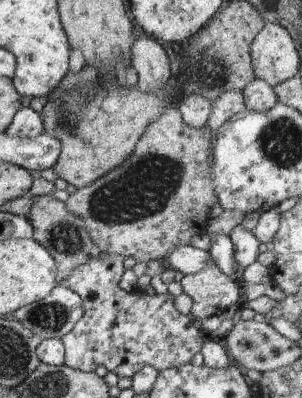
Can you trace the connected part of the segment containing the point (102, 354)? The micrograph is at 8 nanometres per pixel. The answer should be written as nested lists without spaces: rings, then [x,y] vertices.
[[[102,252],[99,258],[77,266],[69,278],[59,282],[63,287],[69,287],[81,296],[85,312],[81,320],[73,326],[73,330],[62,336],[64,364],[76,371],[87,372],[93,372],[99,366],[105,366],[109,373],[113,372],[119,378],[124,376],[131,378],[145,366],[152,366],[162,371],[191,362],[191,358],[201,350],[207,335],[194,326],[188,315],[180,313],[175,308],[175,297],[171,294],[150,296],[139,289],[123,290],[120,285],[123,273],[126,271],[123,260],[124,256]]]

